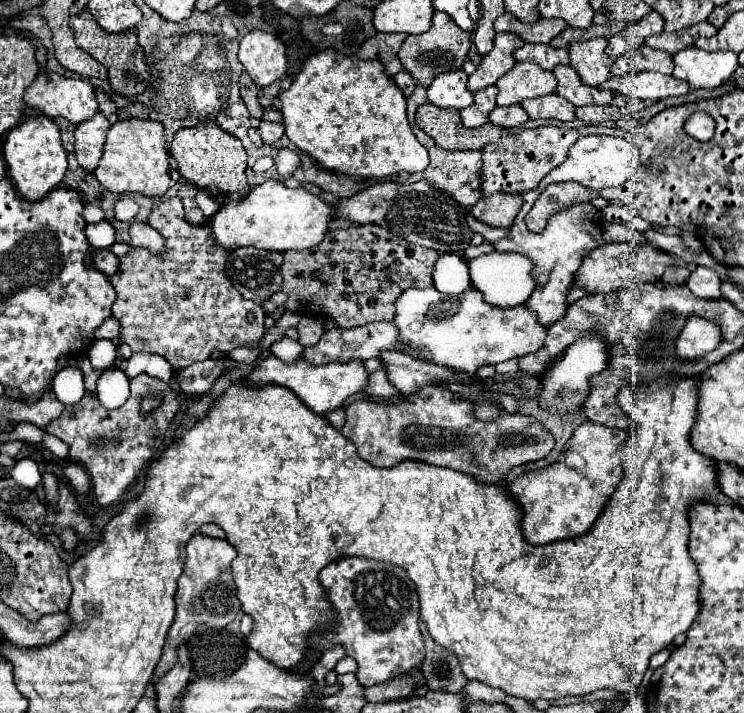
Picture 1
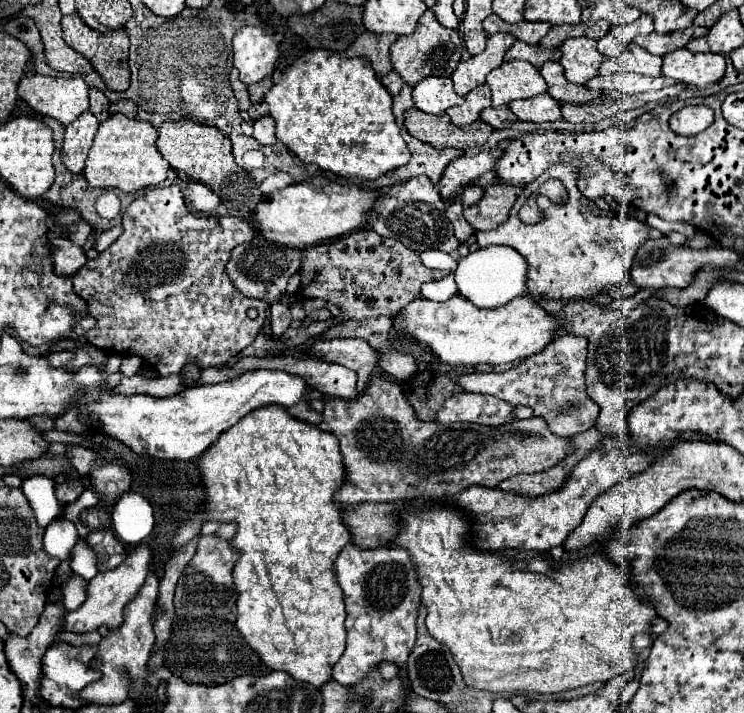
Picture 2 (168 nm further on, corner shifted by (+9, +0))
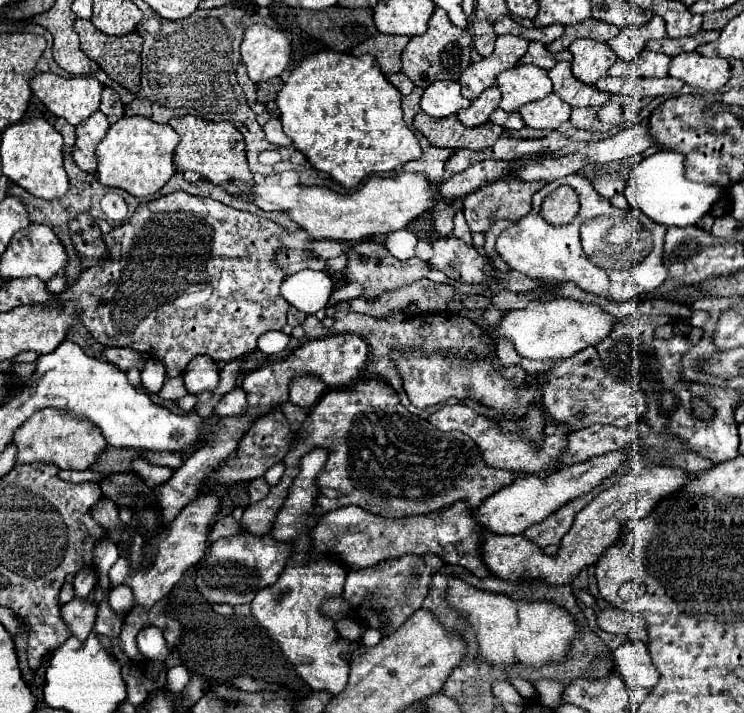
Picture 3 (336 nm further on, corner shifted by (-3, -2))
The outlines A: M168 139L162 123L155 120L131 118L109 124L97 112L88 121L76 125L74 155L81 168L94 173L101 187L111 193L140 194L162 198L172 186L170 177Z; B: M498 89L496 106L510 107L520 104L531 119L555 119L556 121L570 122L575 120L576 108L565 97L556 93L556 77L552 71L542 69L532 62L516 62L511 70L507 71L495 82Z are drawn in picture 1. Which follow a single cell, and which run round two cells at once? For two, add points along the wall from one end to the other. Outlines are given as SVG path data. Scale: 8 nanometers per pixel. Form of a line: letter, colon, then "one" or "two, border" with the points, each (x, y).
A: two, border (112, 124), (106, 132), (102, 146), (102, 155), (94, 172)
B: two, border (555, 93), (526, 98), (520, 104)

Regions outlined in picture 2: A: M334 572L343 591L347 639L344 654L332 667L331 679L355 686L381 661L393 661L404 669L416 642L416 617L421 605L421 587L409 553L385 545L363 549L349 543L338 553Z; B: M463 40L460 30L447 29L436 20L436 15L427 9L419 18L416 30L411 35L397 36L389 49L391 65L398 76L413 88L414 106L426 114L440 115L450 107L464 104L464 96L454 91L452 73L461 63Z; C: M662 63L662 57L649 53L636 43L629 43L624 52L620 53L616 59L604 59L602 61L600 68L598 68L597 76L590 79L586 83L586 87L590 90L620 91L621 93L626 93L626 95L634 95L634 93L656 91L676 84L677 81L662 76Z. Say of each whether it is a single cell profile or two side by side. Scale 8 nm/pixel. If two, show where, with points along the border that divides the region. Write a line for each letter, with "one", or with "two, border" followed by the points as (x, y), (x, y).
A: one
B: two, border (450, 77), (425, 76), (413, 88)
C: two, border (598, 74), (606, 75), (614, 71), (631, 71), (650, 76), (661, 76)

